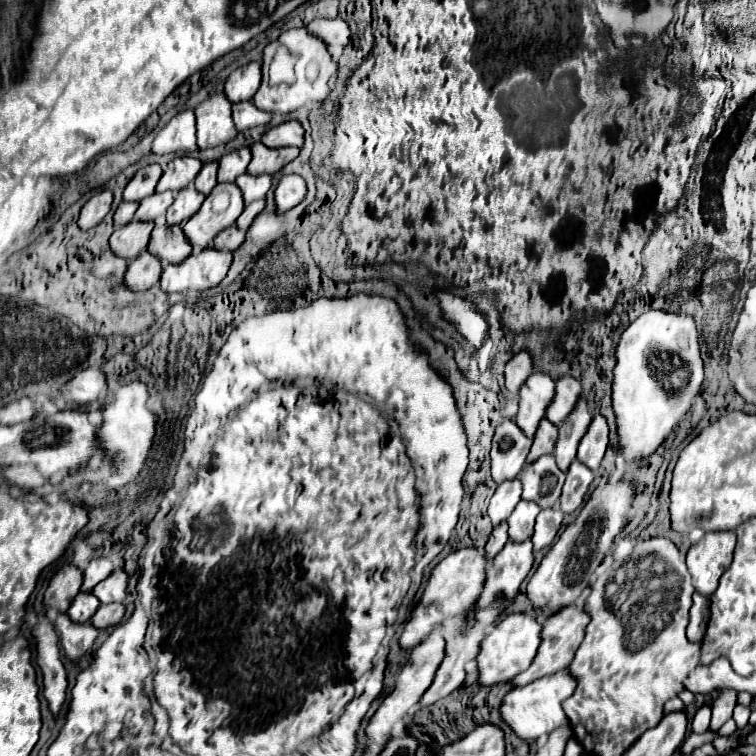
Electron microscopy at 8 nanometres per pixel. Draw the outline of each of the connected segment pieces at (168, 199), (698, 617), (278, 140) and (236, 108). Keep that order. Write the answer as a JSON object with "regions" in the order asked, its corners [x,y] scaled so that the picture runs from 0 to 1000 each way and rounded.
{"regions":[[[[226,253],[202,255],[200,261],[194,261],[184,269],[179,290],[181,292],[208,292],[213,284],[218,284],[218,279],[224,276],[224,271],[229,266],[231,266],[231,258]]],[[[917,803],[917,811],[914,811],[914,821],[911,821],[911,829],[909,829],[909,843],[911,848],[927,848],[930,845],[930,837],[933,837],[933,827],[935,827],[935,806],[933,803]]],[[[380,160],[372,163],[356,173],[348,176],[345,184],[348,192],[358,194],[358,197],[369,197],[369,194],[398,194],[401,192],[401,168],[396,160]]],[[[319,134],[308,139],[308,160],[313,173],[324,173],[340,165],[353,165],[358,160],[358,152],[343,147],[332,134]]]]}

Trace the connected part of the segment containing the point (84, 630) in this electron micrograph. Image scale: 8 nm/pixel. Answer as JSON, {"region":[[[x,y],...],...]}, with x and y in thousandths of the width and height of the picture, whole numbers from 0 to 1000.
{"region":[[[75,811],[73,827],[81,837],[81,856],[86,869],[97,877],[104,877],[107,869],[123,856],[126,845],[131,843],[131,832],[123,827],[102,827],[89,813]]]}

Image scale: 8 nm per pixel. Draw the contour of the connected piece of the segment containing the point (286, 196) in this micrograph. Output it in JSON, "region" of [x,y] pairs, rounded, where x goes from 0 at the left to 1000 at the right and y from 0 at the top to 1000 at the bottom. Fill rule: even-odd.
{"region":[[[374,231],[364,250],[366,282],[377,282],[403,261],[403,239],[396,231]]]}

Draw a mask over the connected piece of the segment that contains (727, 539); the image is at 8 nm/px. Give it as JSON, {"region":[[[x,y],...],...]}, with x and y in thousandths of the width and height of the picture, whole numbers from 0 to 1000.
{"region":[[[933,705],[925,718],[919,718],[909,731],[909,750],[917,763],[917,776],[940,790],[951,774],[951,763],[962,755],[970,742],[972,705]]]}

